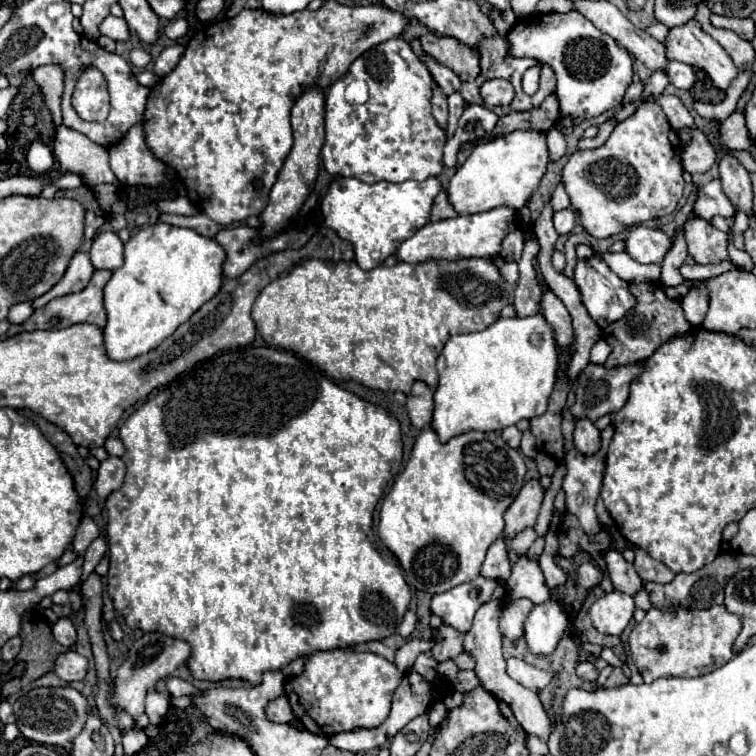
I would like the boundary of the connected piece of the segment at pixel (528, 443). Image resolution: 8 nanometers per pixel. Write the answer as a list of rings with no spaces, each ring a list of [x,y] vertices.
[[[524,432],[522,434],[522,444],[520,444],[520,452],[528,458],[534,458],[536,456],[536,446],[534,446],[534,436],[532,432]]]

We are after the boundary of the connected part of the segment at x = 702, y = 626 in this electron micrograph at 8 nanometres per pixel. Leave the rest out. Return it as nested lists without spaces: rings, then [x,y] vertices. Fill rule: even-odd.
[[[674,606],[672,610],[650,608],[646,618],[634,626],[628,644],[644,682],[650,684],[662,676],[702,676],[716,664],[734,658],[734,640],[742,628],[740,616],[726,610],[726,606],[712,606],[706,610]]]

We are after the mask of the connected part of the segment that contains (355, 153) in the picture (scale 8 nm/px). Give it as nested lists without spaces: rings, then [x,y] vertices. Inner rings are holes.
[[[402,38],[386,40],[358,56],[344,78],[328,88],[324,168],[334,176],[352,176],[368,184],[438,176],[444,166],[442,146],[446,134],[432,116],[432,86],[432,74]],[[358,78],[368,82],[370,98],[362,106],[352,106],[344,100],[344,88],[350,80]]]

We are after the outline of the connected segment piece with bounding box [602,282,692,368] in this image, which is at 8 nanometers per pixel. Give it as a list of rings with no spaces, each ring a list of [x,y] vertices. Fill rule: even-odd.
[[[644,282],[644,284],[630,284],[630,288],[632,288],[632,294],[638,298],[636,308],[632,308],[632,312],[628,312],[628,316],[624,316],[624,320],[618,320],[616,324],[610,324],[602,330],[602,338],[612,346],[612,354],[604,362],[606,368],[644,362],[654,354],[654,350],[660,344],[670,342],[676,336],[684,336],[692,330],[684,318],[684,310],[682,310],[680,302],[670,300],[664,294],[660,284]]]

